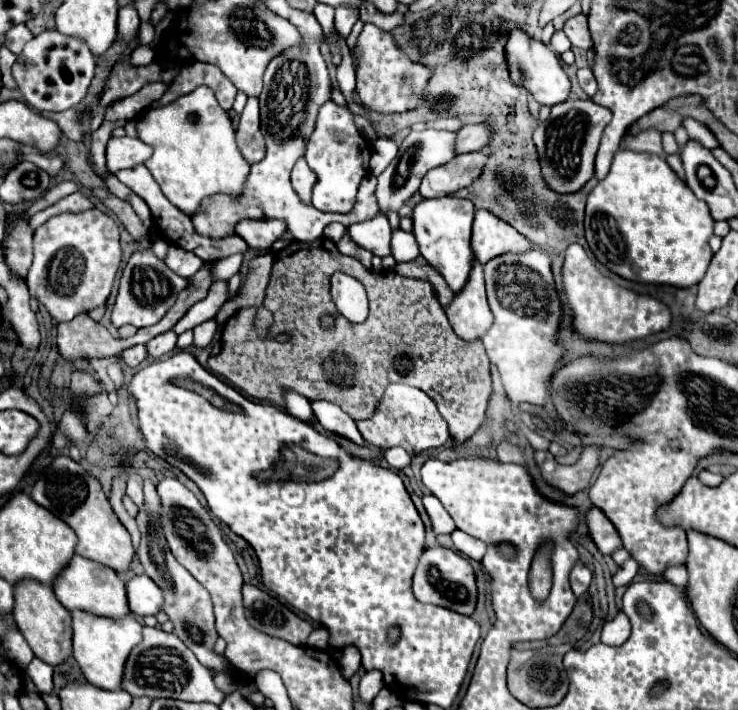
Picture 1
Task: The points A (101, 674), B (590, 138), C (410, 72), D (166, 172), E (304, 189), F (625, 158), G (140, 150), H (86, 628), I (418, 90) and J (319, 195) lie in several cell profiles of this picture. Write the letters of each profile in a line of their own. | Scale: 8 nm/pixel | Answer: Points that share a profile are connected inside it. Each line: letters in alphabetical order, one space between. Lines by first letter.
A H
B
C I
D
E
F
G
J

